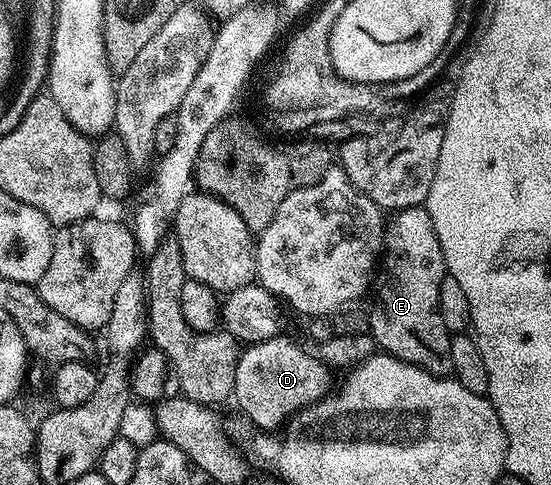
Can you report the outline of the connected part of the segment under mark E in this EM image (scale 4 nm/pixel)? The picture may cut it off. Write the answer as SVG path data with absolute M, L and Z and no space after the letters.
M424 206L401 208L393 216L396 217L393 220L391 217L387 221L384 230L382 252L384 277L380 280L380 289L376 292L376 301L370 304L368 313L370 335L387 355L397 356L400 360L406 360L411 364L416 364L419 368L425 368L433 376L451 377L450 346L452 345L453 333L446 328L439 306L440 291L446 277L446 269L442 246L438 240L438 234L434 230L434 222L427 207Z

